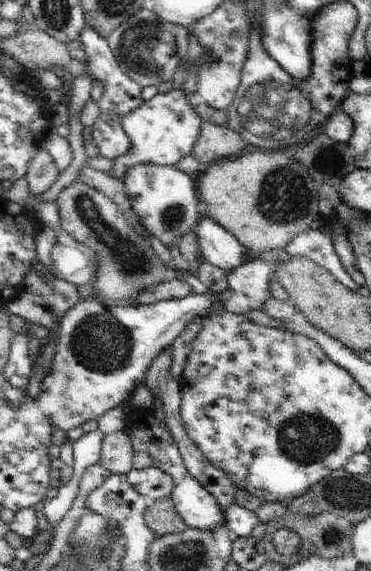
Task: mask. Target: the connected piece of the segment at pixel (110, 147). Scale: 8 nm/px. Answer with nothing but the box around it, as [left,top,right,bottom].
[78,26,144,161]

